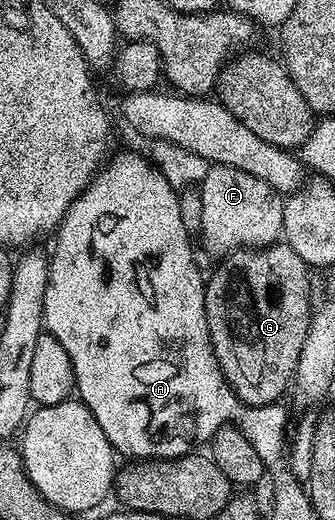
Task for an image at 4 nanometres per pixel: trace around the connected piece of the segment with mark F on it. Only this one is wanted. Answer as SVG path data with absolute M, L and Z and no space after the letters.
M212 165L198 188L202 199L199 236L204 237L204 245L210 252L227 255L235 249L274 245L281 240L285 198L262 183L262 179L254 179L254 175L234 167Z

